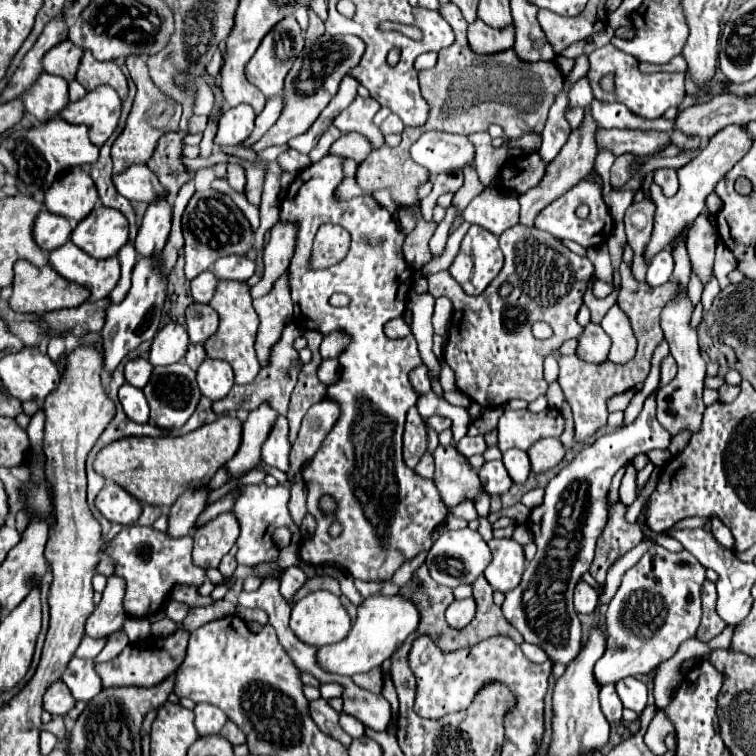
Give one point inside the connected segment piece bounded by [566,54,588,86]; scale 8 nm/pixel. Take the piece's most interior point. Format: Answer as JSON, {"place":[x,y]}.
{"place":[580,68]}

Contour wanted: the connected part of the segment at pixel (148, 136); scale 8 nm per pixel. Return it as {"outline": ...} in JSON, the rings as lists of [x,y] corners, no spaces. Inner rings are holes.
{"outline":[[[128,56],[126,58],[126,68],[136,84],[136,96],[134,96],[134,104],[132,110],[128,114],[126,126],[122,130],[122,134],[114,140],[112,144],[112,160],[114,160],[114,170],[122,172],[126,170],[130,164],[146,164],[146,160],[152,156],[156,142],[162,134],[170,132],[170,130],[178,130],[178,120],[182,114],[182,108],[178,102],[174,102],[172,98],[168,98],[166,94],[162,94],[148,76],[148,66],[140,56]]]}

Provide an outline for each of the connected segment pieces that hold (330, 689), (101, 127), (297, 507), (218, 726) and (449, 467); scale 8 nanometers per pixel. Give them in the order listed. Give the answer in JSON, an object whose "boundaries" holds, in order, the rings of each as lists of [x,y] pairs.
{"boundaries":[[[[328,682],[328,684],[320,684],[321,697],[324,700],[330,700],[330,698],[341,697],[344,692],[344,686],[338,686],[336,682]]],[[[96,86],[86,92],[84,98],[76,102],[68,102],[68,106],[60,112],[70,124],[86,124],[90,130],[90,142],[98,148],[110,138],[120,118],[122,100],[110,86]]],[[[298,480],[292,484],[292,494],[290,494],[290,502],[288,502],[288,510],[292,514],[292,520],[300,526],[302,518],[306,516],[306,490],[304,490],[304,482]]],[[[196,704],[194,714],[196,714],[194,724],[196,724],[196,730],[198,730],[200,736],[218,734],[222,730],[222,726],[226,724],[226,720],[228,720],[228,716],[212,704]]],[[[438,446],[434,452],[436,488],[448,508],[460,504],[462,500],[474,500],[482,490],[478,474],[472,470],[466,458],[462,458],[454,446]]]]}

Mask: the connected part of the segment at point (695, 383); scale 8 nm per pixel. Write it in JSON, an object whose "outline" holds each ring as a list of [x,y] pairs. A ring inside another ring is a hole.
{"outline":[[[678,284],[676,296],[664,306],[664,310],[660,314],[660,326],[662,326],[664,338],[670,346],[670,354],[678,362],[678,374],[668,386],[662,386],[662,388],[656,390],[658,420],[672,436],[678,434],[684,428],[690,428],[692,432],[698,432],[700,422],[702,422],[702,412],[706,408],[704,402],[702,402],[702,386],[704,386],[702,382],[704,382],[704,376],[706,376],[706,362],[702,360],[700,350],[698,350],[696,330],[690,326],[692,312],[694,312],[694,304],[688,298],[688,288]]]}

